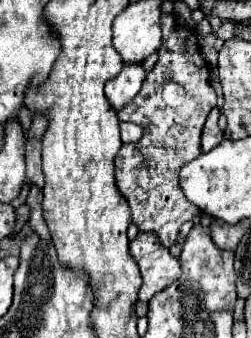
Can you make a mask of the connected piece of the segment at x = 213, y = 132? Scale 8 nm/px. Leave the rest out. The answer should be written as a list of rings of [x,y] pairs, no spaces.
[[[214,107],[214,109],[210,111],[210,115],[208,115],[206,125],[204,125],[204,131],[202,131],[202,151],[204,151],[204,153],[210,151],[210,149],[214,149],[214,147],[224,139],[222,131],[220,131],[220,127],[218,127],[218,117],[220,117],[220,109]]]

